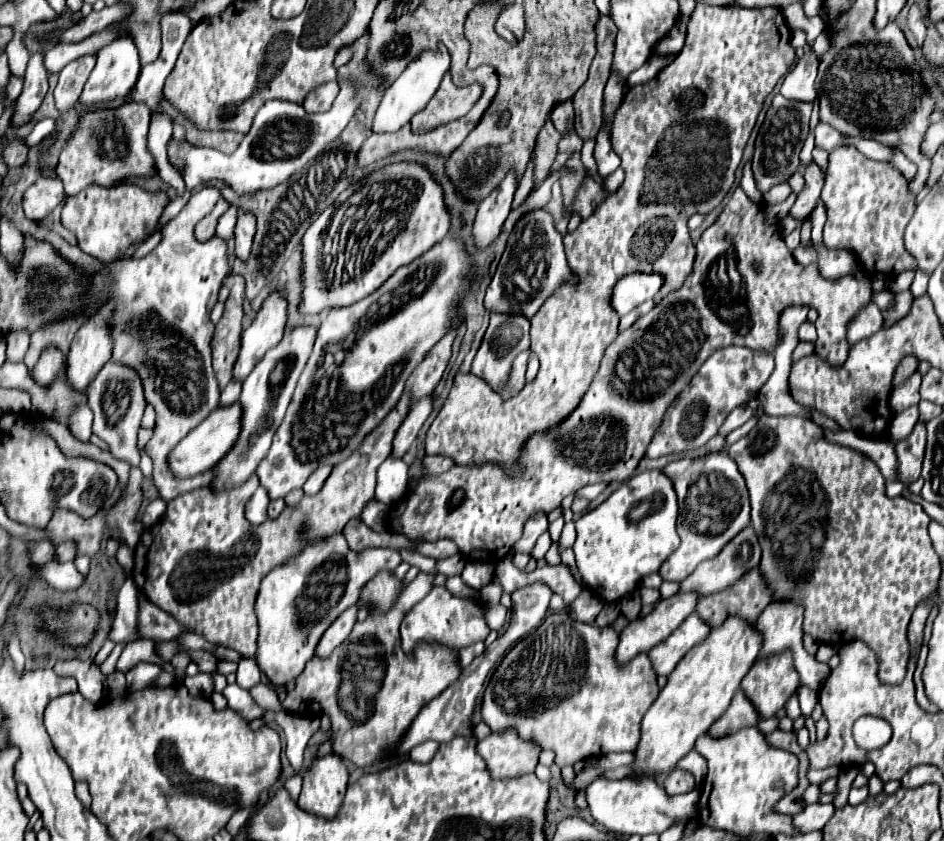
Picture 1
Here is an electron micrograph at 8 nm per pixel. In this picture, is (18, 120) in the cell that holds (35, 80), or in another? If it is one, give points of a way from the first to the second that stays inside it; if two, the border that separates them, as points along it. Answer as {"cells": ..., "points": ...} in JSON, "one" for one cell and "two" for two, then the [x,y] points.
{"cells":"one","points":[[26,100]]}

